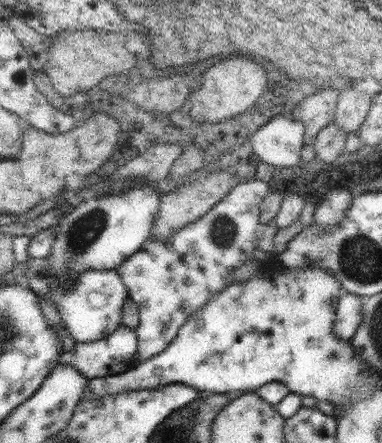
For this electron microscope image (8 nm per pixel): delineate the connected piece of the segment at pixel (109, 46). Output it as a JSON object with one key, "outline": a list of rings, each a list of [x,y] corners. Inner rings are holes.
{"outline":[[[71,31],[61,33],[53,39],[51,55],[47,61],[45,73],[49,75],[55,91],[63,97],[73,97],[77,93],[87,93],[93,87],[101,87],[107,77],[127,75],[135,71],[139,65],[135,61],[135,53],[125,47],[125,33],[107,33],[107,31]]]}

